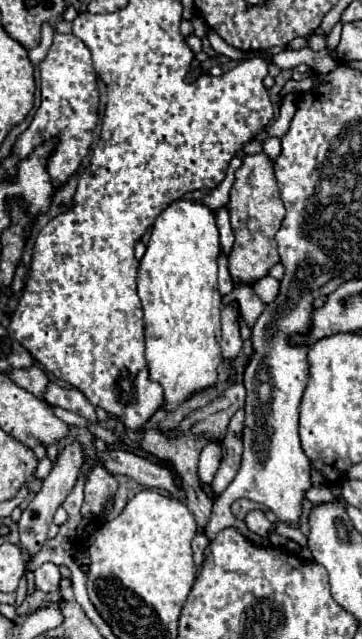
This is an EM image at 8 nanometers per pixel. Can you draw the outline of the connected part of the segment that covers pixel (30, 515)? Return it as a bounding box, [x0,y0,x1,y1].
[18,440,84,556]

